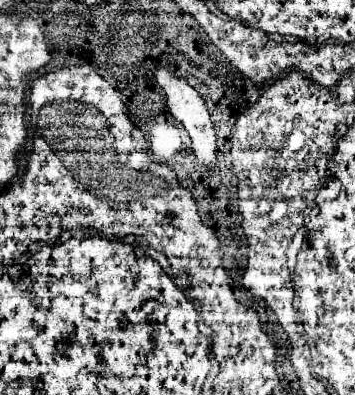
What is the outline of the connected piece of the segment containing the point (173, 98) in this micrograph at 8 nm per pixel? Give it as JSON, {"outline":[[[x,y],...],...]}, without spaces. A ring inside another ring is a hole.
{"outline":[[[155,65],[155,81],[159,81],[159,89],[163,89],[163,107],[167,107],[167,113],[187,129],[187,137],[191,137],[191,151],[189,157],[199,157],[199,161],[207,167],[213,169],[217,157],[215,157],[215,129],[211,129],[211,117],[207,117],[207,99],[199,97],[191,85],[187,85],[185,79],[175,77],[171,69],[163,69],[163,65]]]}

